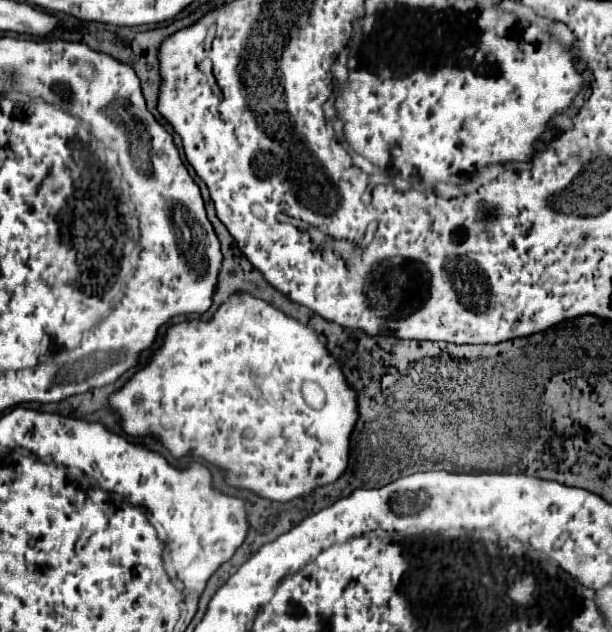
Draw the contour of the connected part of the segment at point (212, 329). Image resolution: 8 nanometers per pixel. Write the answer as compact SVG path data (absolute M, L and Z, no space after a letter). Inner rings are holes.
M231 295L227 303L223 303L215 317L211 321L187 321L181 325L173 325L169 327L167 335L165 335L165 343L163 347L153 355L151 363L147 367L143 367L141 371L137 371L129 383L119 389L117 393L111 395L109 399L111 407L123 417L123 429L129 435L157 435L163 445L175 455L175 457L183 457L185 453L193 453L197 457L203 457L207 461L211 461L217 467L223 467L227 471L229 483L235 487L247 487L253 489L255 493L259 493L261 497L267 497L271 501L291 501L295 497L303 497L307 493L311 493L311 489L315 489L317 485L327 485L333 483L347 467L347 457L349 457L349 435L353 431L353 425L357 421L357 395L355 391L347 385L339 365L335 363L335 359L327 353L325 345L319 341L317 333L311 331L309 327L305 327L303 323L283 315L281 311L277 311L275 307L271 307L269 303L255 299L251 295ZM313 381L317 385L323 387L325 391L325 405L321 409L313 409L305 403L303 399L303 383Z

